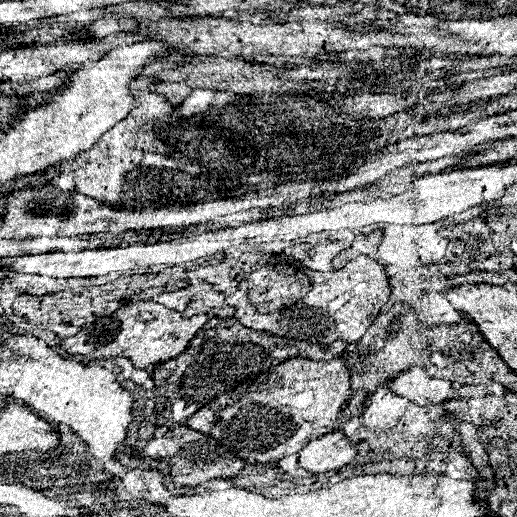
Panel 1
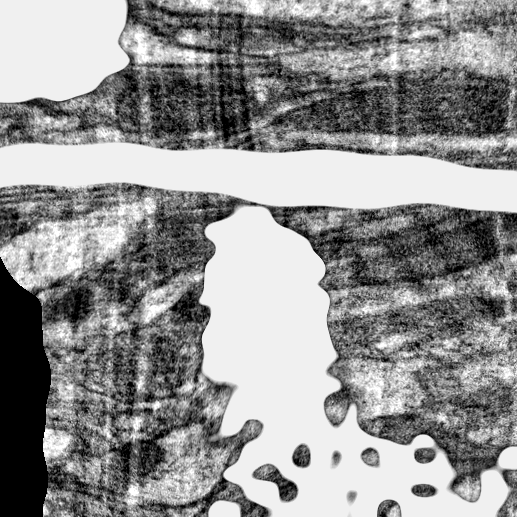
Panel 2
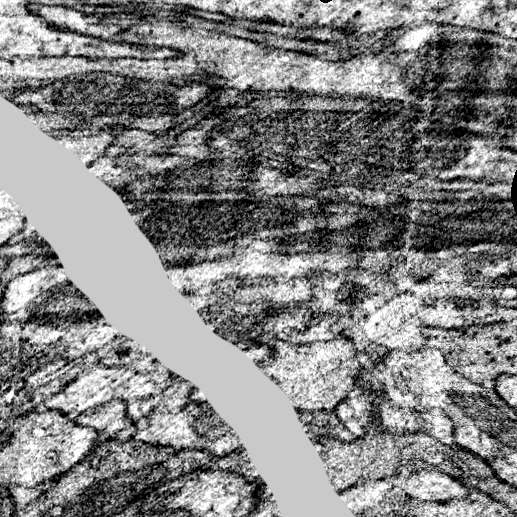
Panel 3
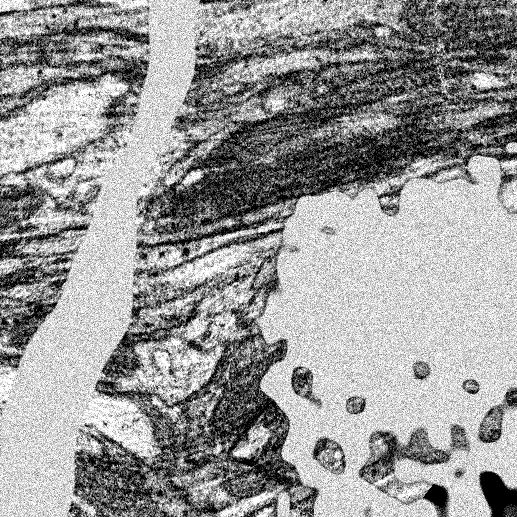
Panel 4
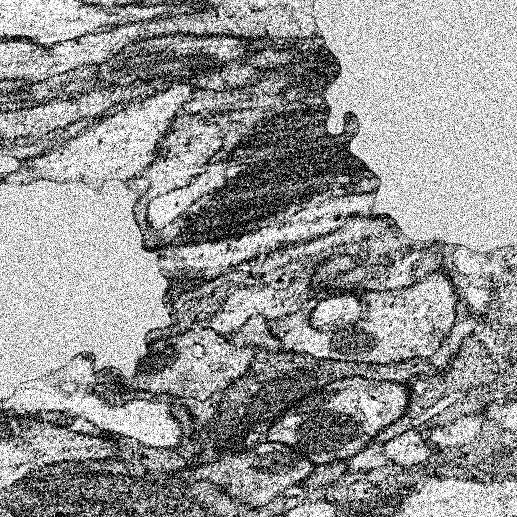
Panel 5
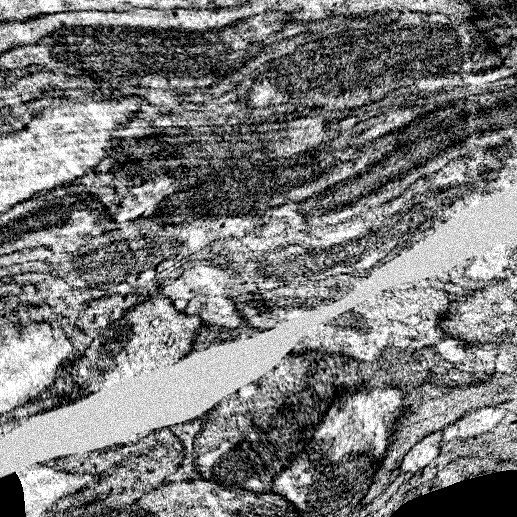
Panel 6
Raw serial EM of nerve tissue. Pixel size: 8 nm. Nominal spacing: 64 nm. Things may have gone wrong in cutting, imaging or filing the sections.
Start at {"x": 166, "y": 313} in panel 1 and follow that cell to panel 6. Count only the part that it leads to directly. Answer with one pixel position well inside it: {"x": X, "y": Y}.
{"x": 152, "y": 338}

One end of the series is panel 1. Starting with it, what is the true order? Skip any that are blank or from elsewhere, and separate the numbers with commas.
1, 4, 5, 3, 6, 2

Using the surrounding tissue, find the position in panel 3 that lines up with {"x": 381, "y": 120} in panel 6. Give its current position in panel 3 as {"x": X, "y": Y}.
{"x": 330, "y": 193}

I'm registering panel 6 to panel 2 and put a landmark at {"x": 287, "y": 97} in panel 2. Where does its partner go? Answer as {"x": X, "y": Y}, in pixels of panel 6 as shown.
{"x": 270, "y": 42}

